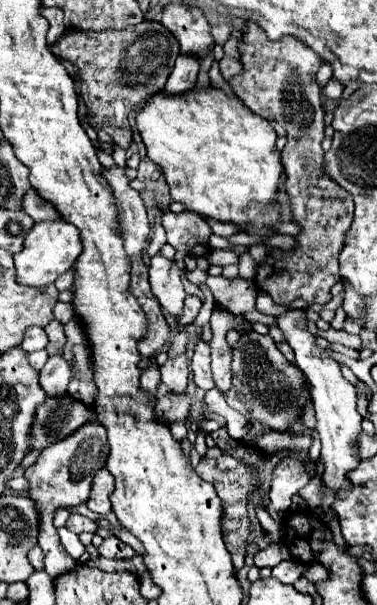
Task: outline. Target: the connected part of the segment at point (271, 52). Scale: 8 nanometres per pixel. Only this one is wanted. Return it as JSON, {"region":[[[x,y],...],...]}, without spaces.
{"region":[[[247,22],[239,50],[243,74],[229,80],[229,84],[241,100],[247,102],[249,96],[249,108],[255,114],[273,118],[287,130],[287,146],[281,152],[287,178],[285,190],[295,218],[303,226],[297,236],[297,250],[287,250],[281,260],[271,258],[273,262],[265,262],[257,270],[255,284],[259,290],[271,294],[277,304],[291,304],[297,298],[309,304],[327,304],[331,300],[331,288],[339,280],[339,252],[345,246],[345,234],[353,222],[353,196],[323,172],[325,152],[321,142],[325,138],[325,110],[315,82],[321,60],[301,40],[281,38],[279,42],[271,42],[251,22]]]}

